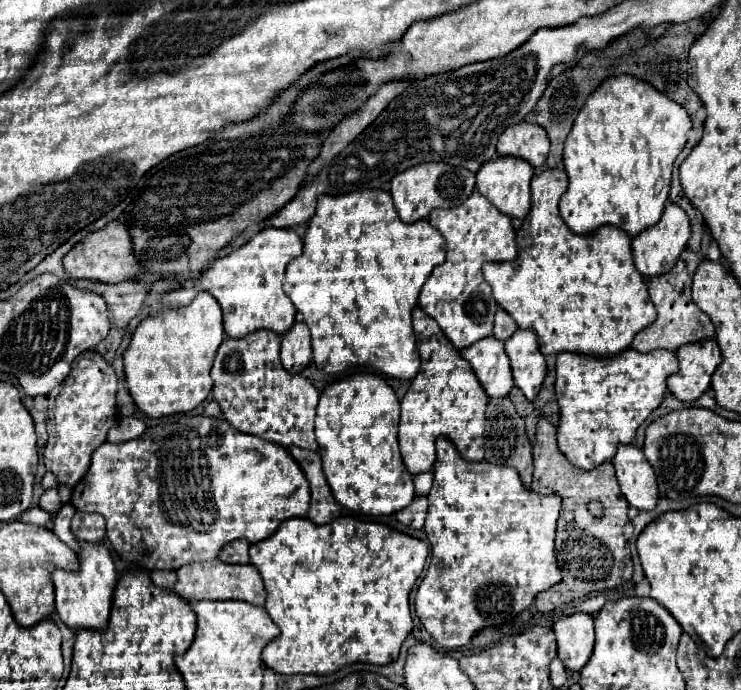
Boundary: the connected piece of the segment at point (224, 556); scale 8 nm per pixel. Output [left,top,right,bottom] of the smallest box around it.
[218,539,250,563]

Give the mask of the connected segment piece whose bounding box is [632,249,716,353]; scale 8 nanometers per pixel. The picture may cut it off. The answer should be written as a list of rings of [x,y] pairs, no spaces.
[[[686,249],[684,255],[680,255],[676,267],[668,275],[648,281],[650,299],[658,311],[658,319],[656,319],[656,323],[652,323],[650,327],[646,327],[644,331],[640,331],[634,337],[632,349],[640,351],[640,353],[648,353],[648,351],[656,351],[656,349],[678,351],[682,345],[708,341],[708,339],[716,337],[716,327],[712,325],[708,315],[704,315],[704,311],[700,311],[692,301],[690,287],[692,287],[692,279],[694,279],[694,273],[696,273],[700,261],[702,261],[702,257],[698,253],[692,253]]]

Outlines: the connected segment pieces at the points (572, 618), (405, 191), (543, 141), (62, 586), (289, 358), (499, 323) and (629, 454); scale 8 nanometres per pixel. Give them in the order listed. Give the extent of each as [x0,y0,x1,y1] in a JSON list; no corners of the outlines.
[[554,613,594,671],[390,163,476,223],[498,123,548,167],[54,543,118,631],[280,321,312,373],[494,309,518,341],[612,445,658,511]]

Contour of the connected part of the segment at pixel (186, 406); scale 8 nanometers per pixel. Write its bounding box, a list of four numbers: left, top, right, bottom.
[124,291,222,417]

